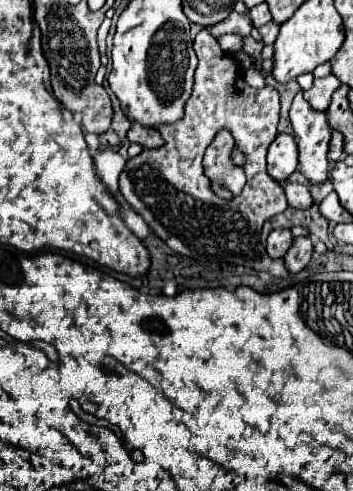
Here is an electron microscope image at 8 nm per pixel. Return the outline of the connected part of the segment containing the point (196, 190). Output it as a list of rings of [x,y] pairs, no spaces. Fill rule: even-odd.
[[[203,28],[193,43],[193,49],[198,58],[197,70],[195,70],[195,86],[193,92],[185,104],[185,114],[181,120],[173,124],[161,124],[157,126],[157,132],[165,140],[163,146],[143,150],[135,158],[127,160],[125,170],[121,172],[119,178],[119,188],[129,206],[149,224],[149,228],[169,244],[179,254],[185,254],[195,260],[209,260],[209,262],[231,262],[231,264],[243,264],[249,268],[255,268],[257,272],[269,272],[271,276],[277,278],[287,278],[291,272],[287,270],[283,258],[273,260],[265,252],[265,248],[259,242],[259,232],[265,222],[265,218],[271,218],[275,214],[281,214],[287,208],[285,194],[281,190],[281,184],[277,184],[265,168],[265,154],[269,144],[277,136],[277,124],[279,124],[279,94],[275,88],[265,86],[263,90],[253,90],[247,86],[243,76],[239,74],[241,68],[237,70],[237,62],[229,52],[223,52],[213,38],[213,34]],[[229,130],[235,138],[237,150],[245,154],[245,174],[247,174],[247,184],[239,196],[233,196],[231,200],[219,198],[213,188],[211,180],[203,172],[203,156],[207,146],[213,142],[217,132]]]

